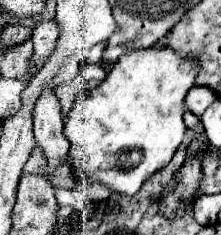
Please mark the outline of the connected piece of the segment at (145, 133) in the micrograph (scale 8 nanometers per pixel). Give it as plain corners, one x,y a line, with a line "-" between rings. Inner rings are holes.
154,45
152,49
132,49
124,57
120,57
98,87
86,91
82,99
78,97
74,101
64,123
64,135
70,141
68,155
72,159
76,179
86,185
102,183
104,187
120,195
136,195
150,175
164,169
172,161
176,149
182,143
186,131
182,121
182,115
186,111
184,93
188,93
188,89
192,87
194,77
196,63
162,45
-
134,151
140,153
138,159
132,159

